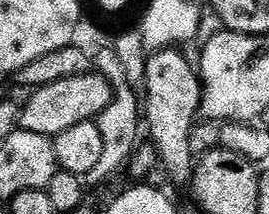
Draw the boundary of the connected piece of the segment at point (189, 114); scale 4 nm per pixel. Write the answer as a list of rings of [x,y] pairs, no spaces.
[[[179,48],[152,53],[147,59],[148,114],[145,126],[151,129],[150,141],[161,166],[177,181],[186,183],[193,173],[193,155],[189,148],[189,132],[201,114],[203,87],[196,67]]]

